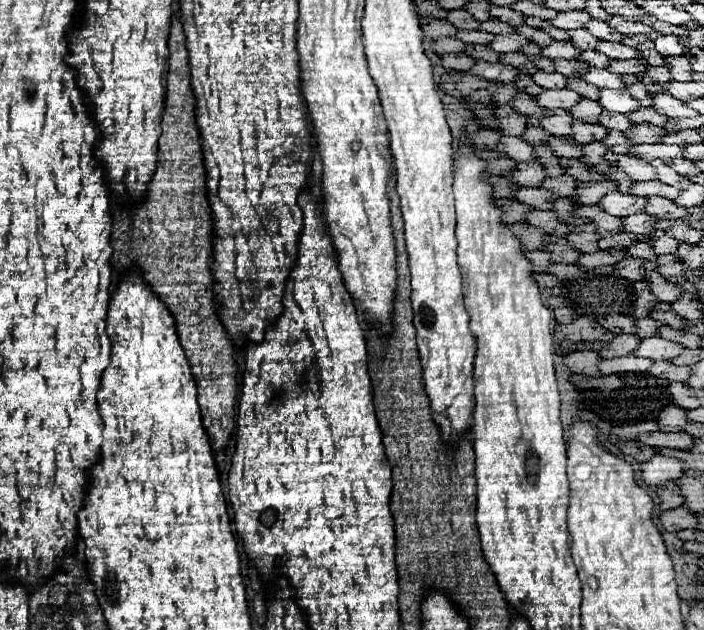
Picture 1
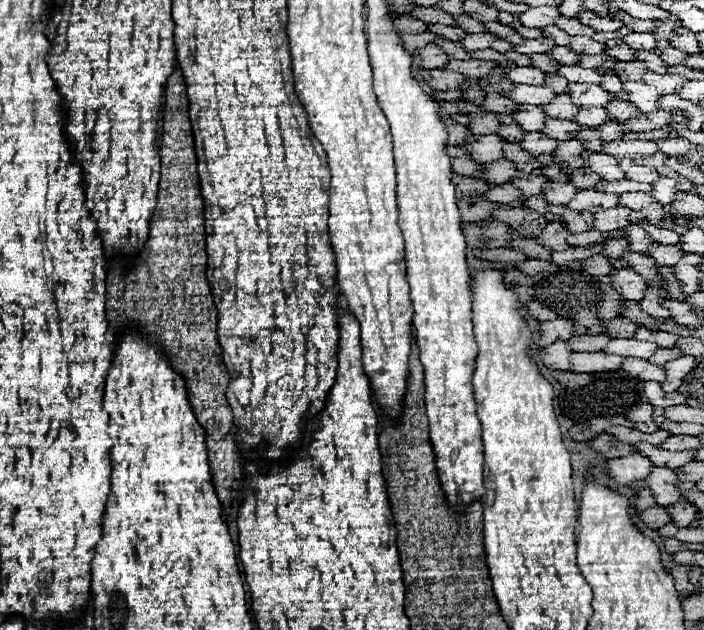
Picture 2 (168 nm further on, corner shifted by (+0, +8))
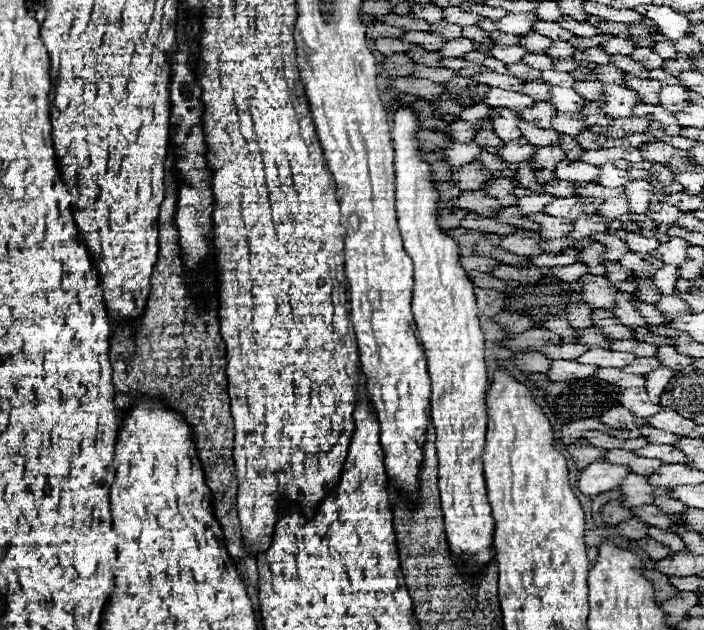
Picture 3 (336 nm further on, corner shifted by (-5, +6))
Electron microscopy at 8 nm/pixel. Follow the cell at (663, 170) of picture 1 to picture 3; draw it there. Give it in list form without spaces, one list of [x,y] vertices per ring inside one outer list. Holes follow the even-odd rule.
[[[604,163],[600,167],[600,175],[598,175],[598,179],[594,183],[602,185],[602,187],[622,187],[628,181],[630,181],[628,171],[622,171],[622,169],[614,167],[612,163]]]

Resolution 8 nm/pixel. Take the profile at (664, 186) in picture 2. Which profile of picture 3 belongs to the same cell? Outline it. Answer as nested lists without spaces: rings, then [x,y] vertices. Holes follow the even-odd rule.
[[[630,181],[622,189],[628,201],[630,213],[646,213],[648,199],[652,199],[656,193],[656,185],[650,181]]]

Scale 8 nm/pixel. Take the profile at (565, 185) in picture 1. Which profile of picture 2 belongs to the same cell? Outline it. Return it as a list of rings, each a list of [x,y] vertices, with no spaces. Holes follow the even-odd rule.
[[[531,173],[531,175],[519,175],[519,177],[515,177],[511,183],[513,183],[515,187],[519,187],[525,197],[531,197],[531,195],[541,195],[543,185],[545,185],[547,181],[549,181],[549,179],[547,179],[545,175],[535,175],[535,173]]]

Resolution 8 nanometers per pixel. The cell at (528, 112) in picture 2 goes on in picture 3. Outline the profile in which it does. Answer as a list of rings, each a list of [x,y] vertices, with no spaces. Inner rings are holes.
[[[492,109],[490,111],[490,121],[492,121],[492,129],[494,133],[504,141],[512,141],[512,139],[520,139],[520,131],[518,129],[518,115],[510,109]]]

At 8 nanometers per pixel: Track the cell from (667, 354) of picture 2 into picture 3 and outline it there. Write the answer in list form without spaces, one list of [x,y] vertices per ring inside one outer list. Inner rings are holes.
[[[646,357],[646,359],[636,359],[632,365],[622,367],[622,371],[624,373],[634,373],[634,375],[646,375],[646,373],[650,373],[656,367],[658,367],[656,357]]]

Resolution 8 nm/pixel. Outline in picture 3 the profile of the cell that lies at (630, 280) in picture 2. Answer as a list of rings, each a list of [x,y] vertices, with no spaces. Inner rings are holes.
[[[582,275],[582,303],[594,307],[594,309],[610,309],[614,305],[614,295],[618,293],[612,283],[606,281],[606,277],[596,275]]]

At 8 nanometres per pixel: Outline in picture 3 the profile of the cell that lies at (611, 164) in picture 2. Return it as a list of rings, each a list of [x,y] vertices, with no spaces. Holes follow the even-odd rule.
[[[560,161],[554,167],[554,175],[562,181],[572,181],[572,183],[586,183],[594,181],[598,177],[600,169],[582,161]]]

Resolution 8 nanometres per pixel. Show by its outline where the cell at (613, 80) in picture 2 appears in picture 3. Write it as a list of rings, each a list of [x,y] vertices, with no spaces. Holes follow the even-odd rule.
[[[576,81],[574,83],[574,91],[578,95],[602,95],[600,87],[602,87],[602,83],[598,83],[598,81]]]

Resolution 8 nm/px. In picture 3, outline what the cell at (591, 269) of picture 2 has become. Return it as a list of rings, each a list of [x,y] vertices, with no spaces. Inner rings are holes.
[[[574,263],[574,265],[568,265],[568,267],[552,269],[552,275],[558,277],[560,281],[578,281],[584,273],[588,273],[588,267],[584,263]]]

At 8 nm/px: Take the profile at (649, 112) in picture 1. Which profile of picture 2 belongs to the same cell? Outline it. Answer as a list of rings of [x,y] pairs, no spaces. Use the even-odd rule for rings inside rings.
[[[613,99],[613,101],[607,103],[605,107],[607,107],[609,115],[611,115],[611,121],[619,121],[619,123],[625,123],[625,121],[629,121],[629,119],[633,119],[633,117],[643,115],[633,103],[623,101],[623,99]]]

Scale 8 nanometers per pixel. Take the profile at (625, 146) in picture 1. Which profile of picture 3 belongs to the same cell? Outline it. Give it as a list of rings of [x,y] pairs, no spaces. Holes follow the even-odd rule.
[[[560,135],[560,147],[566,153],[566,161],[576,161],[582,155],[580,145],[570,135]]]

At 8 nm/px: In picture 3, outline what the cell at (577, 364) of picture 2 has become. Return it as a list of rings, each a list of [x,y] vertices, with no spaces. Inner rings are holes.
[[[552,361],[546,375],[550,381],[574,381],[592,375],[594,371],[598,371],[594,365],[582,365],[576,361]]]

